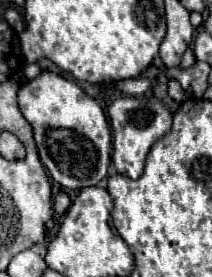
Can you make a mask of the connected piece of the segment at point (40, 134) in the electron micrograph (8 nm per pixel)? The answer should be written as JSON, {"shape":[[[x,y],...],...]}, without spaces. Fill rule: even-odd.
{"shape":[[[42,72],[18,92],[18,104],[34,130],[38,156],[54,182],[68,190],[100,184],[110,166],[112,134],[102,108],[76,82]]]}

